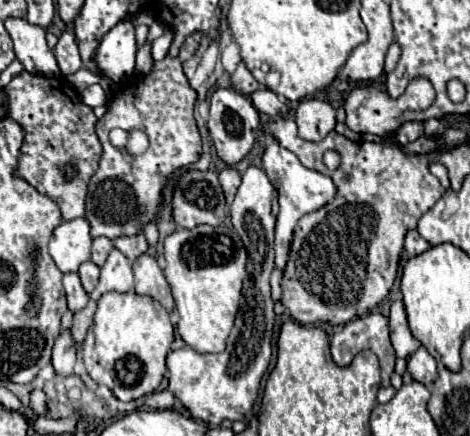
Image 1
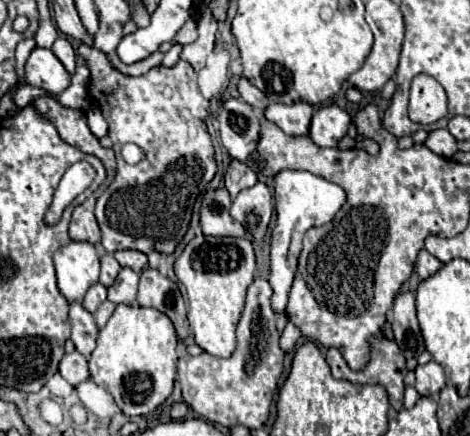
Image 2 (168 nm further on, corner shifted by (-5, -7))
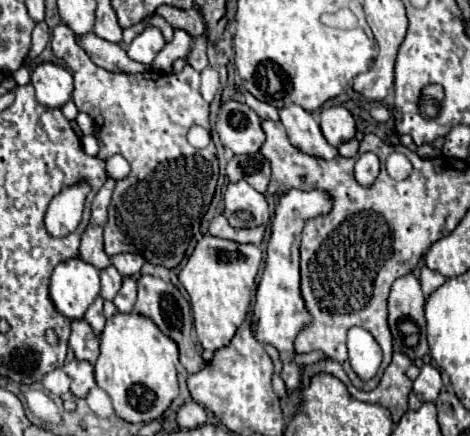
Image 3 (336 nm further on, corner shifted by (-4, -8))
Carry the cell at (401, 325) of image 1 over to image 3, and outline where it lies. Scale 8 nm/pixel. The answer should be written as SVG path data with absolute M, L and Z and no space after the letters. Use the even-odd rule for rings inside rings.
M414 274L400 276L390 290L388 298L388 326L394 336L394 350L406 354L410 360L422 358L428 354L428 342L426 342L426 318L424 318L424 292L420 288L420 280Z

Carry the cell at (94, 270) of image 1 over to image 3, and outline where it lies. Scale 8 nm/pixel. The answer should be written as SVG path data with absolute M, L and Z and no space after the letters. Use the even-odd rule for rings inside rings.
M98 298L98 300L94 300L94 304L86 310L86 322L92 326L92 330L94 330L94 334L96 336L100 336L100 332L102 332L102 328L104 328L104 322L106 322L106 318L104 318L104 314L102 314L102 298Z

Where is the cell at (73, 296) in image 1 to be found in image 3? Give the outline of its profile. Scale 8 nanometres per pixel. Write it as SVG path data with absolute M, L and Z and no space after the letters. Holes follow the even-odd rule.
M86 320L72 322L70 350L74 352L76 360L86 360L90 364L96 362L96 358L100 354L100 342L98 342L98 336L94 336L90 324L86 324Z

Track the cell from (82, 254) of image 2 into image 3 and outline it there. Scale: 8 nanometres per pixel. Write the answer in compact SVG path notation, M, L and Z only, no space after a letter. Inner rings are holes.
M82 258L66 260L54 268L54 272L50 276L48 290L50 290L50 300L52 300L54 308L62 316L66 316L68 320L80 320L80 318L84 318L86 308L100 294L100 276L98 276L98 270L92 264L86 264Z

